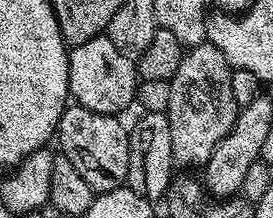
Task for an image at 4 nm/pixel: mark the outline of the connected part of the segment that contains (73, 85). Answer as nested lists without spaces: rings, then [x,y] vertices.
[[[107,35],[71,46],[68,55],[68,91],[75,104],[90,111],[120,115],[128,104],[133,104],[137,88],[137,62],[118,51]]]

